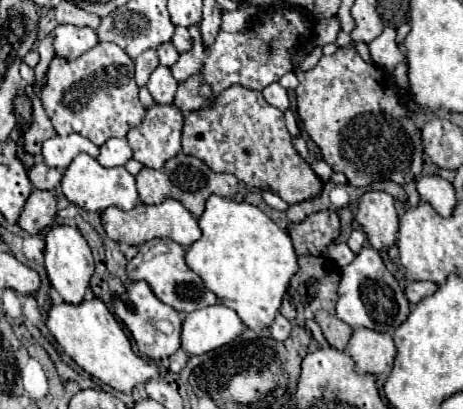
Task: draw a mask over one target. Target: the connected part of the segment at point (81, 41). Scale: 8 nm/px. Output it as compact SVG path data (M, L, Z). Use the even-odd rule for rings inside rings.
M59 25L53 31L53 49L61 59L73 61L97 45L97 33L89 27Z

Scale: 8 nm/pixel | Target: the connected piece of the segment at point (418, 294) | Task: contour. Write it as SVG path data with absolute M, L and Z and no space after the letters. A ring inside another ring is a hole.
M413 281L413 283L407 285L405 295L411 301L411 305L417 305L421 299L433 295L435 291L437 291L437 285L431 283L431 281Z

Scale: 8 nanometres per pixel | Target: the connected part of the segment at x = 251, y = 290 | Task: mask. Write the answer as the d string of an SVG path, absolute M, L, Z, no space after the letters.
M219 195L207 199L205 211L199 217L199 229L203 231L203 237L185 253L189 269L203 279L205 287L217 295L221 305L239 315L245 329L259 331L269 327L281 307L285 287L289 285L293 271L297 271L291 237L255 205L245 201L237 203Z

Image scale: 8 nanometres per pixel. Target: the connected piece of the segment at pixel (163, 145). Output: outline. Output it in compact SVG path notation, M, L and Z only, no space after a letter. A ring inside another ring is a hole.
M153 105L141 125L127 133L133 159L145 167L161 169L167 159L181 151L183 113L171 105Z

